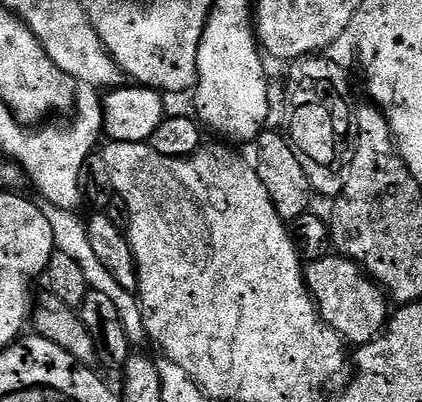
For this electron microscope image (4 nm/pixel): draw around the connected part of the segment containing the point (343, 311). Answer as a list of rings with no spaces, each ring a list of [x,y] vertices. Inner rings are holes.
[[[330,256],[308,263],[304,272],[305,285],[309,287],[322,320],[346,343],[353,345],[354,342],[354,347],[360,348],[381,337],[391,317],[391,306],[385,291],[357,263],[350,258]]]

